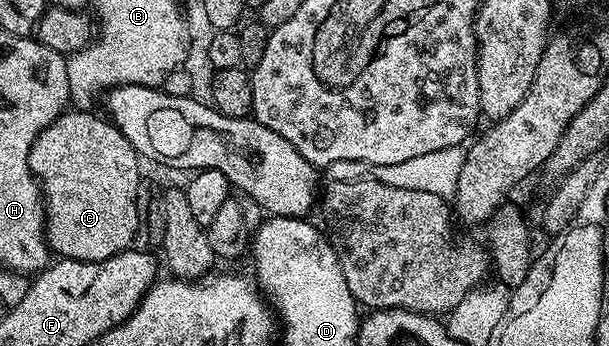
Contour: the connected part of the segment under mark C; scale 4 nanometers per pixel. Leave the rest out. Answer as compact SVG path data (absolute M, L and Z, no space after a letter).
M89 110L62 112L59 118L55 118L55 122L51 122L38 134L29 151L29 170L41 185L42 197L47 201L49 247L58 257L66 260L106 260L125 249L132 249L139 226L136 190L143 181L142 161L131 142L123 138L115 125L93 114Z

